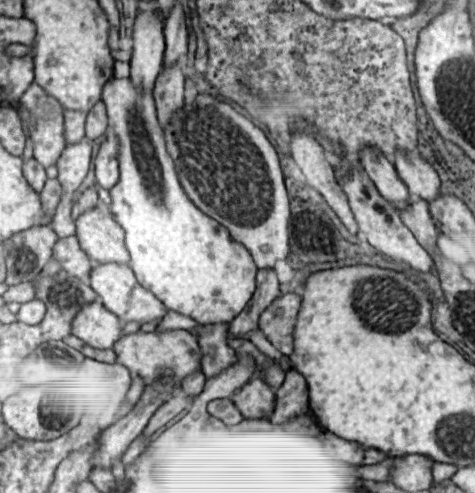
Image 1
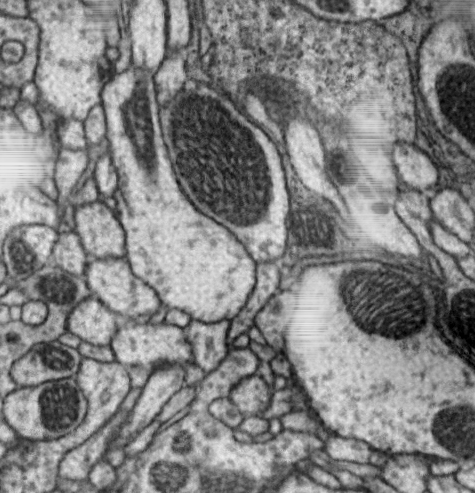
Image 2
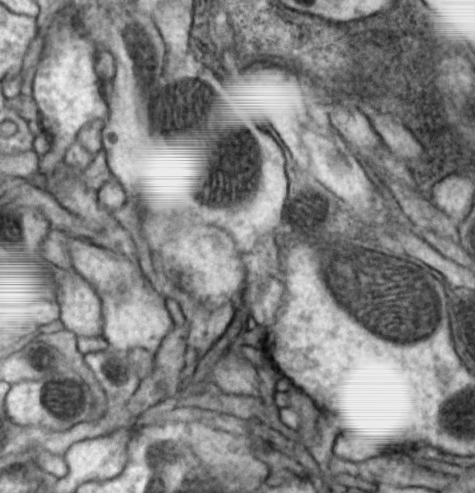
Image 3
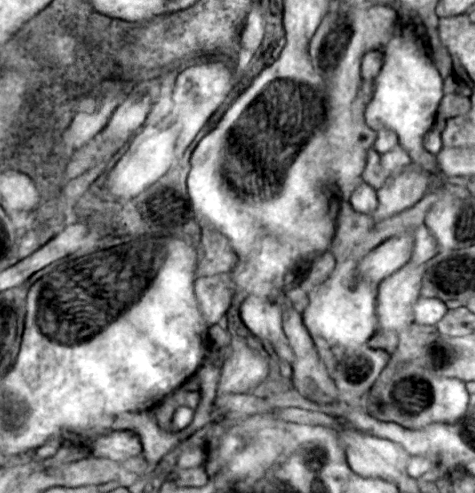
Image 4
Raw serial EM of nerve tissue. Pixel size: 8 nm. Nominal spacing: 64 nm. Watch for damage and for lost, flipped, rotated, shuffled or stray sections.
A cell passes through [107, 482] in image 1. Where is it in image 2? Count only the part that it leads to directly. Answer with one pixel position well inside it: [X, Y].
[103, 475]

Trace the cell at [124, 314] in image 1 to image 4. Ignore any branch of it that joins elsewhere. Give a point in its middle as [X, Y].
[391, 256]

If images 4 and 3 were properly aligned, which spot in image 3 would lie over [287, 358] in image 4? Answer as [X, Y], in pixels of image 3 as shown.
[187, 358]

